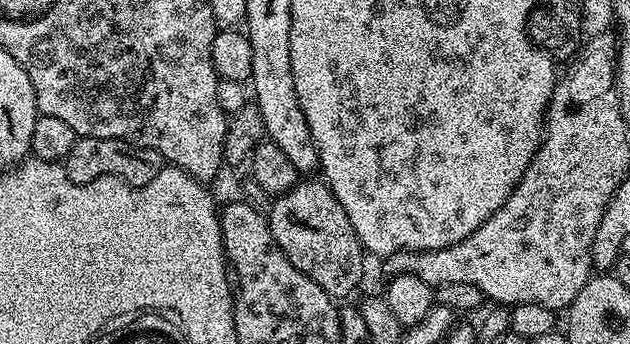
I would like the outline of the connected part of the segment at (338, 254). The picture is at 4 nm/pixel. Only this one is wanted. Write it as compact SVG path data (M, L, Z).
M299 180L288 192L277 195L268 209L272 236L276 236L276 244L324 292L335 300L341 300L358 286L362 278L362 258L364 251L362 241L356 236L356 228L352 228L352 220L348 220L348 212L336 200L325 181Z

